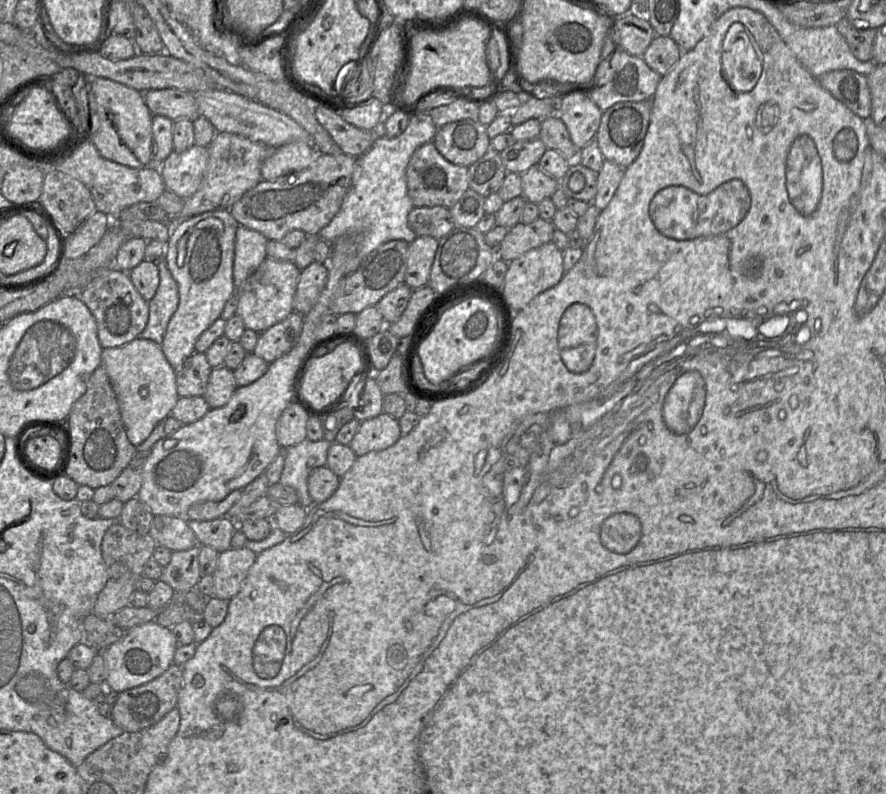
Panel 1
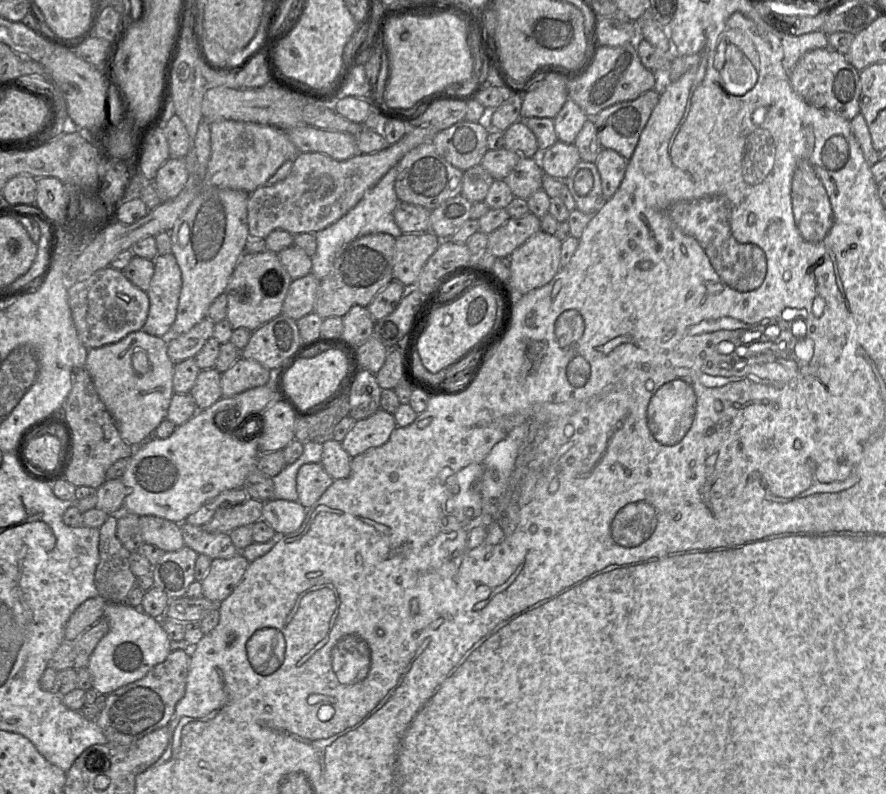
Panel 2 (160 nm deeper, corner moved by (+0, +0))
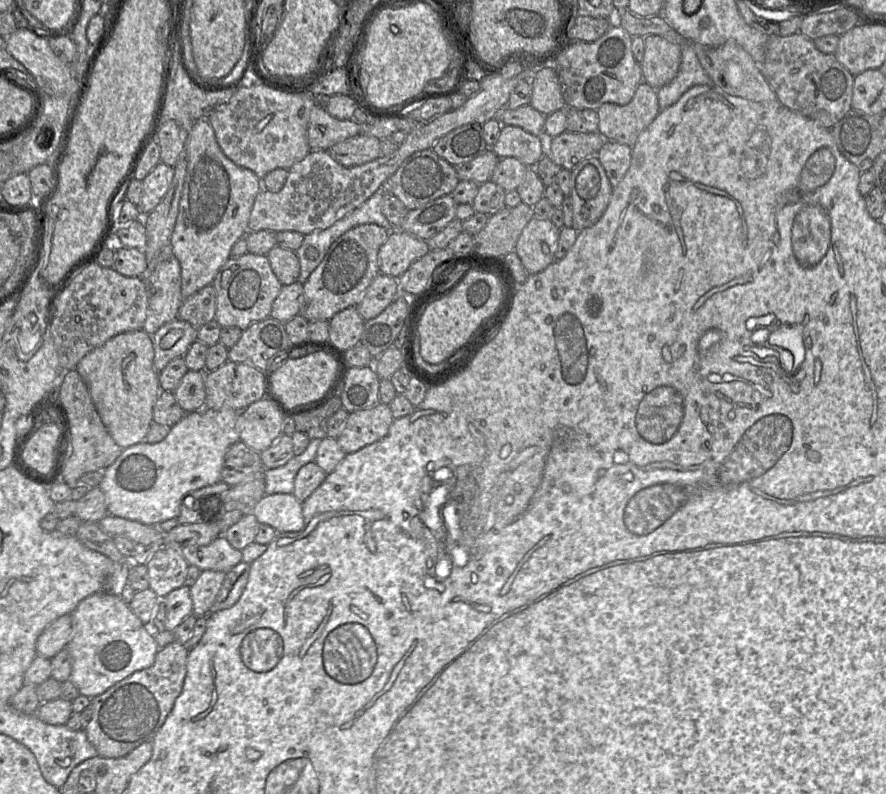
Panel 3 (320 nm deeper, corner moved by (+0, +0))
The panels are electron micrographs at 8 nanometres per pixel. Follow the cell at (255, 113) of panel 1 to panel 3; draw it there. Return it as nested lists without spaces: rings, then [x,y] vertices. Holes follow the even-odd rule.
[[[359,134],[336,143],[327,152],[344,167],[358,166],[381,157],[380,139]]]

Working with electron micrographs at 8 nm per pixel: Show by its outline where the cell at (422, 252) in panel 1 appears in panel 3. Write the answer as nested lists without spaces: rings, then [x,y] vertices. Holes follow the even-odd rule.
[[[394,229],[378,252],[380,273],[400,278],[416,260],[429,251],[427,241]]]

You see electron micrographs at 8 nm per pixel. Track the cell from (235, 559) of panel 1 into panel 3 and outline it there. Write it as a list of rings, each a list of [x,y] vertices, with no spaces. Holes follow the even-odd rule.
[[[204,570],[190,587],[193,615],[207,617],[221,589],[227,572]]]

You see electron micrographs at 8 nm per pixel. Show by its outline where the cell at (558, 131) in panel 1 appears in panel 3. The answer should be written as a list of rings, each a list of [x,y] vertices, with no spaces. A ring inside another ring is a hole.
[[[530,104],[510,109],[505,107],[496,117],[502,125],[513,125],[521,127],[527,132],[537,135],[545,142],[553,137],[545,133],[546,116],[534,109]]]

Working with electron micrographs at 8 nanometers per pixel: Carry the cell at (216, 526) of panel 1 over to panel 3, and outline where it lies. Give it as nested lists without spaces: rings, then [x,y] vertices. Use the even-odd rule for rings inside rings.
[[[224,535],[208,545],[187,546],[180,552],[189,565],[197,566],[201,571],[228,572],[242,561],[242,552],[232,547]]]

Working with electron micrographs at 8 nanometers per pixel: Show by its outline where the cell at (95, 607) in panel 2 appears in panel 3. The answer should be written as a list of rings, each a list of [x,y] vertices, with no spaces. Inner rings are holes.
[[[63,615],[46,627],[38,637],[36,642],[37,655],[51,659],[66,648],[71,638],[71,615]]]

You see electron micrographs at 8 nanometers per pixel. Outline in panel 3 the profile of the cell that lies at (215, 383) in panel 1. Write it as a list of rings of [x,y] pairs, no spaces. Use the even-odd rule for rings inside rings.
[[[188,370],[173,394],[186,413],[201,410],[205,406],[204,372]]]

